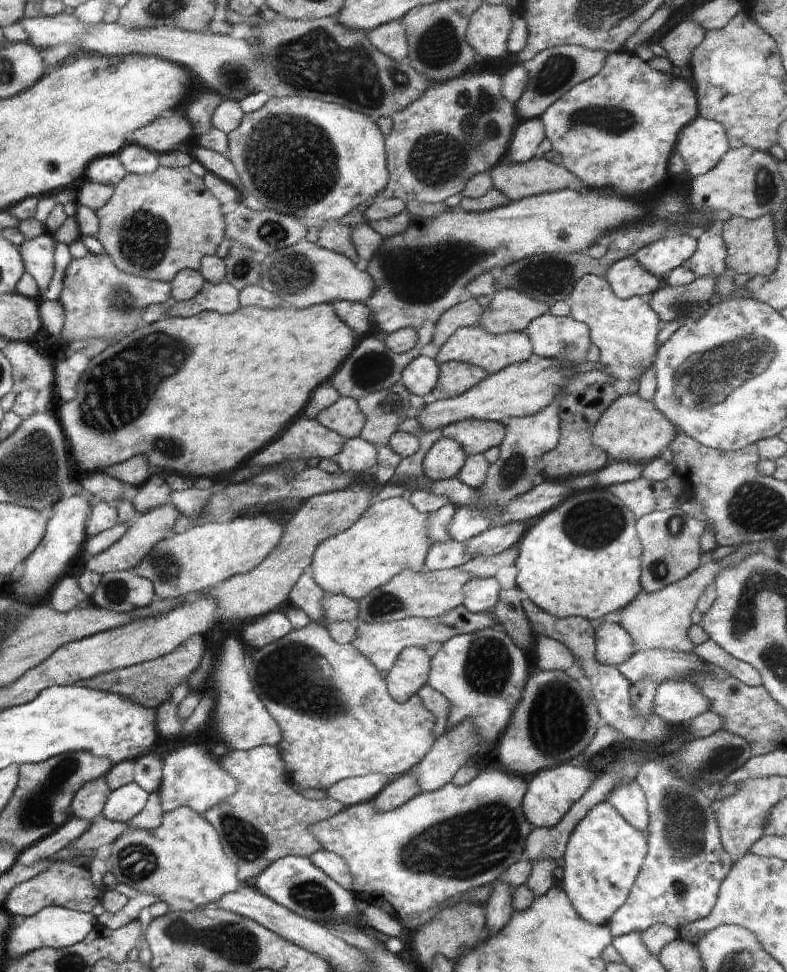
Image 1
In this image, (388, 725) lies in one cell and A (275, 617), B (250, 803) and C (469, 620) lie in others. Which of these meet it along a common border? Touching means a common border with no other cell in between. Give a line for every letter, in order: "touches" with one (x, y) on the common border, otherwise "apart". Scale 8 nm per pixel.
A: touches (273, 641)
B: touches (283, 761)
C: touches (364, 655)

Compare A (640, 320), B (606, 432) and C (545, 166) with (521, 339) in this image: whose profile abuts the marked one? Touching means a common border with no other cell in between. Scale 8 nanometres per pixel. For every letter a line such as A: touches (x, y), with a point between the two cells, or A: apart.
A: apart
B: apart
C: apart

